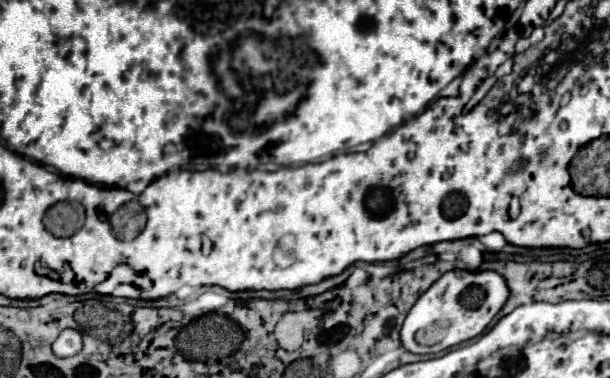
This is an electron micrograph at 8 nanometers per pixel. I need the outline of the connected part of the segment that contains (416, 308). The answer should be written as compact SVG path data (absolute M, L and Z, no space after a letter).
M492 270L444 272L412 306L400 330L402 346L414 354L436 354L480 336L510 296L506 280Z

